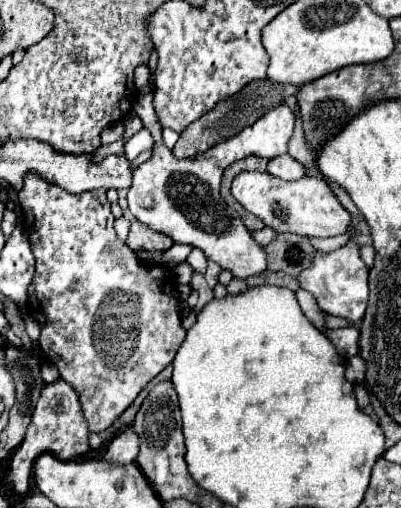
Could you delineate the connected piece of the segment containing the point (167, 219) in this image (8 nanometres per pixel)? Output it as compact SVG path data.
M153 48L147 65L151 72L150 91L138 98L134 111L141 119L143 126L152 134L154 148L152 148L152 158L134 170L132 186L126 196L128 210L136 216L138 222L146 224L152 230L164 232L176 244L192 244L200 248L206 254L206 258L214 260L222 268L228 268L236 278L262 274L268 266L266 252L252 238L252 232L246 228L242 218L232 208L228 208L228 204L220 198L220 180L222 180L224 168L240 158L262 156L272 160L276 156L286 154L296 116L286 104L282 104L270 110L268 114L264 114L252 126L244 128L240 134L212 146L210 150L198 156L178 160L172 154L172 150L168 150L162 144L162 126L158 124L153 106L157 62L158 56Z

